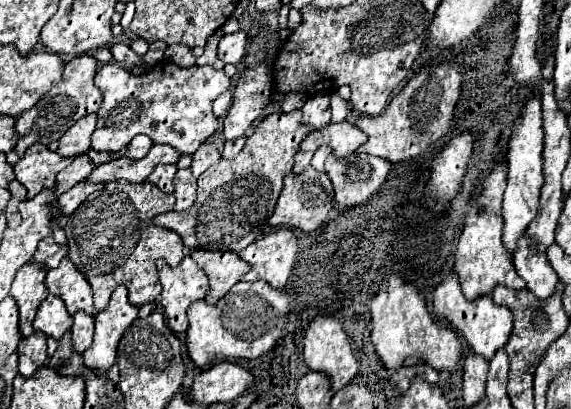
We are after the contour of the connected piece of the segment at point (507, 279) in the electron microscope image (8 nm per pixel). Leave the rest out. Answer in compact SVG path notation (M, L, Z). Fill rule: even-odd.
M503 157L497 159L495 169L489 173L489 177L483 183L483 191L475 205L471 207L463 233L457 243L457 253L455 253L455 273L461 279L461 289L467 299L475 299L479 295L491 295L495 285L505 285L505 287L515 287L521 289L525 287L525 281L517 275L513 267L513 257L505 251L503 247L503 217L501 217L501 201L503 201L503 191L507 183L507 163Z

